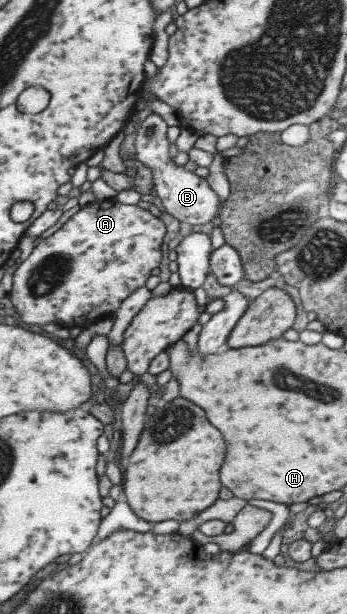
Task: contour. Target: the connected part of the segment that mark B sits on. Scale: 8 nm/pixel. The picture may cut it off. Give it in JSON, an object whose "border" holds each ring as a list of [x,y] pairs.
{"border":[[[151,113],[141,121],[138,121],[135,128],[135,157],[139,162],[148,166],[152,172],[152,185],[156,195],[160,198],[164,210],[178,220],[187,222],[191,226],[195,224],[207,224],[218,214],[217,208],[220,200],[217,194],[207,185],[202,177],[183,169],[181,165],[175,165],[167,156],[167,126],[163,119],[156,113]]]}

